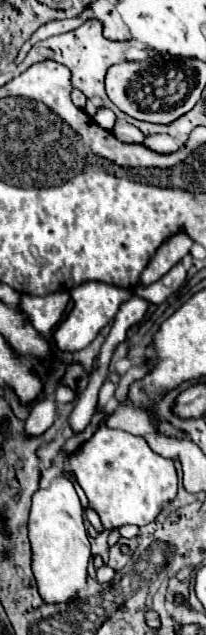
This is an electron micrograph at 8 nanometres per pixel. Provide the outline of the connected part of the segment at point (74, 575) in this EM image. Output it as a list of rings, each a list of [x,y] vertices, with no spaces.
[[[60,475],[50,481],[50,487],[38,489],[32,497],[28,521],[28,537],[32,545],[32,569],[38,581],[38,591],[46,603],[68,601],[86,585],[86,567],[90,563],[90,539],[84,527],[84,511],[72,479]]]

